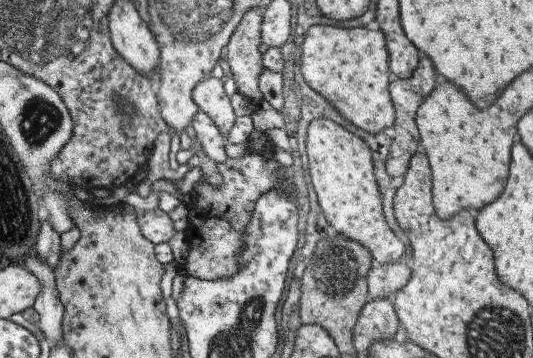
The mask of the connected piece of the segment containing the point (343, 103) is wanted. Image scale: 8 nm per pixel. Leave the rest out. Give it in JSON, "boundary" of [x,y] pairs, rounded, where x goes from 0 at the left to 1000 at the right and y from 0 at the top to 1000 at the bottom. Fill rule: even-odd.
{"boundary":[[[583,70],[572,87],[563,126],[563,201],[568,226],[640,327],[696,377],[737,349],[739,304],[728,257],[728,154],[715,87]]]}

